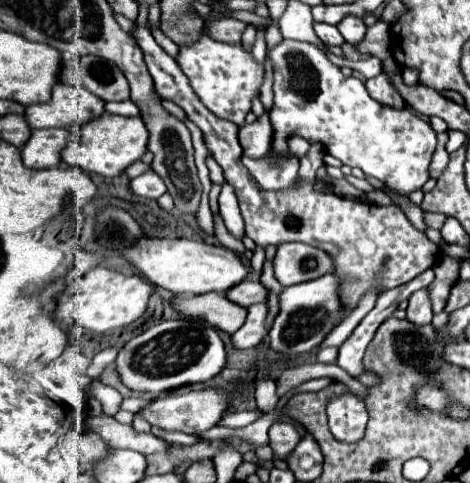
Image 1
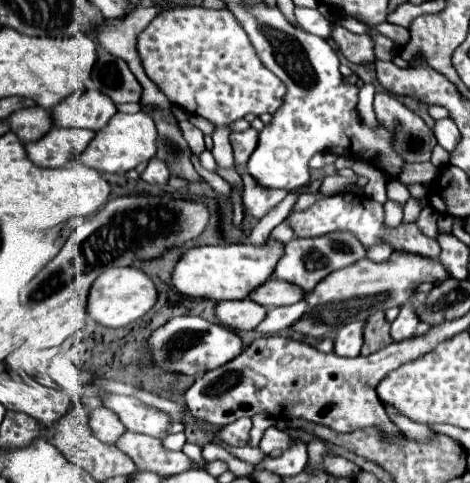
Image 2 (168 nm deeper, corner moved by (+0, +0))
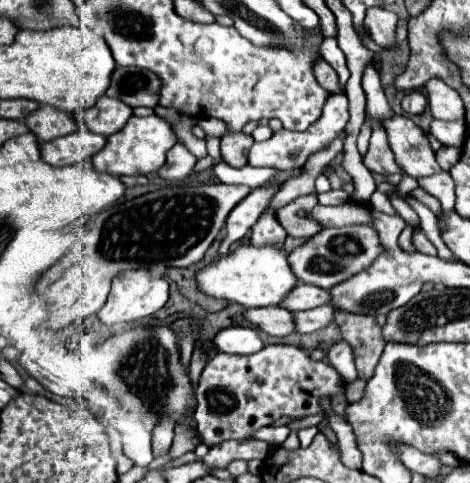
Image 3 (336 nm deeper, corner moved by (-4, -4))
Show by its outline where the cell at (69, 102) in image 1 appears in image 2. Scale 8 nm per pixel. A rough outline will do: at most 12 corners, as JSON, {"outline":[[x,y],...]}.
{"outline":[[88,89],[50,113],[56,127],[100,131],[116,113],[108,95]]}

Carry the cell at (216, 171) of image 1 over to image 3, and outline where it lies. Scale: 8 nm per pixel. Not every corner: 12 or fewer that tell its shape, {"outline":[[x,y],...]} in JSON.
{"outline":[[200,119],[198,125],[210,137],[220,137],[226,125],[220,119]]}

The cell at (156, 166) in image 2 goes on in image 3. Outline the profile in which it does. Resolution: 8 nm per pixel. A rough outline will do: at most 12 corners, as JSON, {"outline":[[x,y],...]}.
{"outline":[[176,143],[158,177],[182,181],[192,173],[196,157]]}

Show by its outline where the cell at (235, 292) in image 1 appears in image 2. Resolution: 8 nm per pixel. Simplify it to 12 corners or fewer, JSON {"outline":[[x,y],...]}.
{"outline":[[270,279],[250,299],[272,309],[306,295],[288,281]]}

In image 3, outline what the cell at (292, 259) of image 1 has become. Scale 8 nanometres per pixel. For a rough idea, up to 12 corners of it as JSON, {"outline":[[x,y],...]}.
{"outline":[[374,227],[318,231],[288,255],[298,281],[332,289],[382,251]]}

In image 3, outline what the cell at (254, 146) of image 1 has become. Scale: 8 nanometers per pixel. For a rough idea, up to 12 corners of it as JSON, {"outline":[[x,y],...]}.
{"outline":[[246,133],[220,137],[222,159],[232,167],[248,163],[254,139]]}

